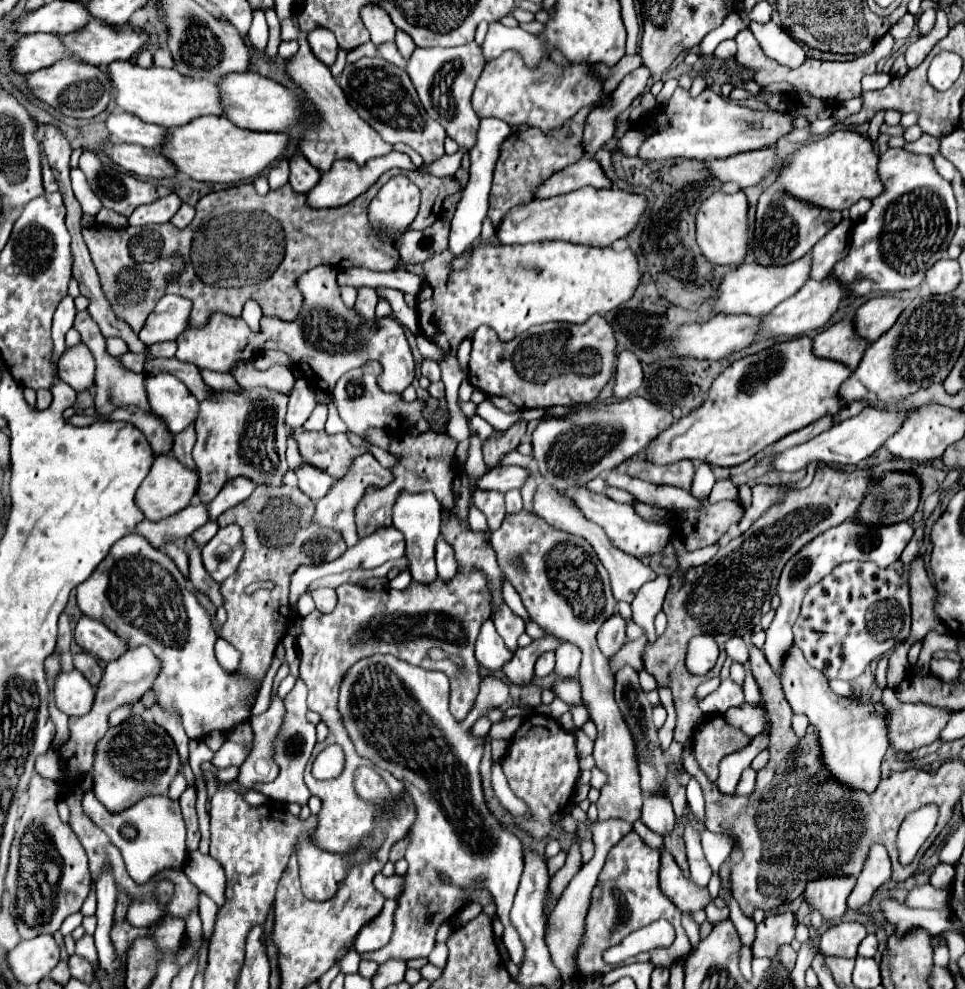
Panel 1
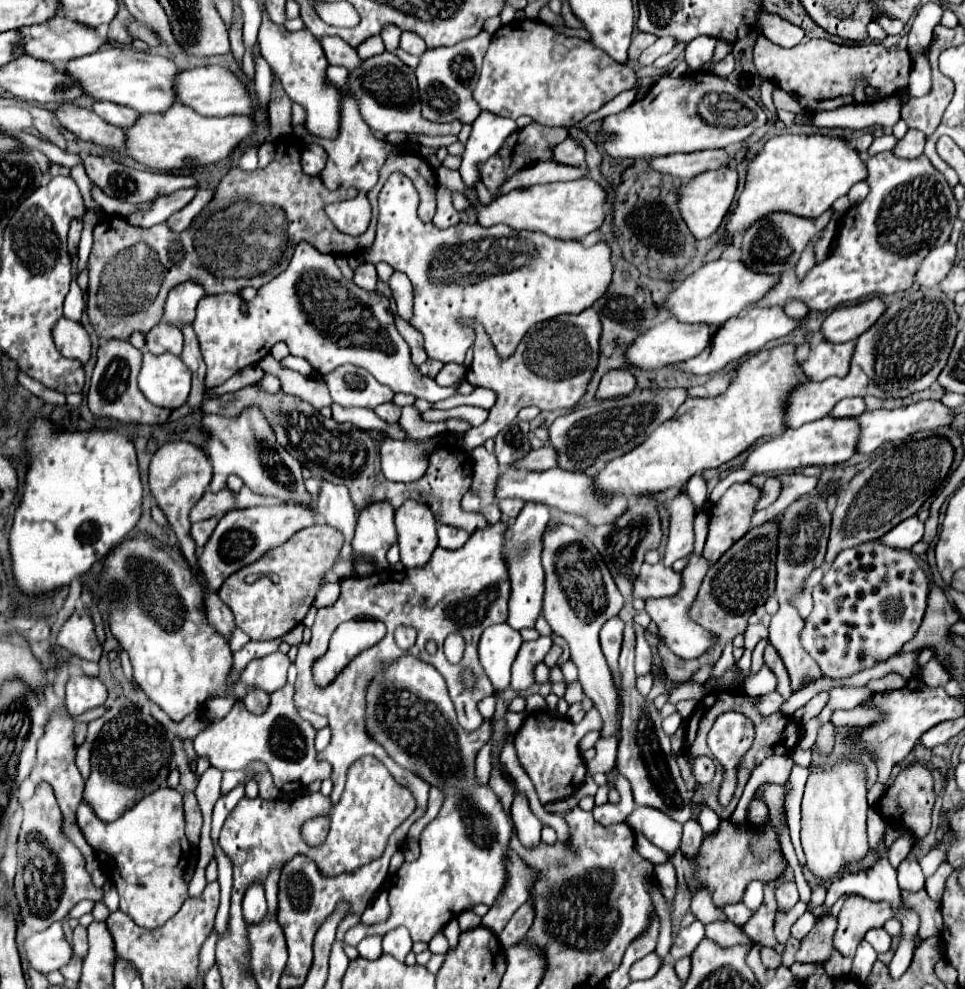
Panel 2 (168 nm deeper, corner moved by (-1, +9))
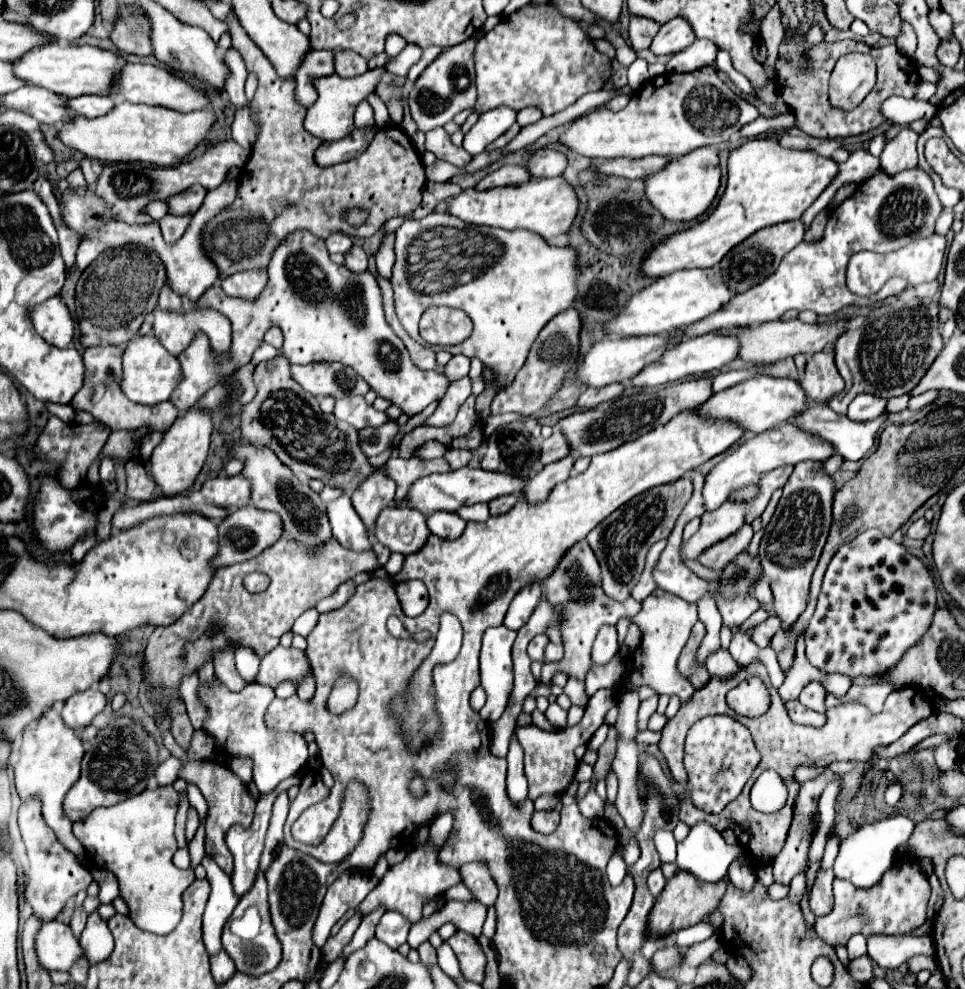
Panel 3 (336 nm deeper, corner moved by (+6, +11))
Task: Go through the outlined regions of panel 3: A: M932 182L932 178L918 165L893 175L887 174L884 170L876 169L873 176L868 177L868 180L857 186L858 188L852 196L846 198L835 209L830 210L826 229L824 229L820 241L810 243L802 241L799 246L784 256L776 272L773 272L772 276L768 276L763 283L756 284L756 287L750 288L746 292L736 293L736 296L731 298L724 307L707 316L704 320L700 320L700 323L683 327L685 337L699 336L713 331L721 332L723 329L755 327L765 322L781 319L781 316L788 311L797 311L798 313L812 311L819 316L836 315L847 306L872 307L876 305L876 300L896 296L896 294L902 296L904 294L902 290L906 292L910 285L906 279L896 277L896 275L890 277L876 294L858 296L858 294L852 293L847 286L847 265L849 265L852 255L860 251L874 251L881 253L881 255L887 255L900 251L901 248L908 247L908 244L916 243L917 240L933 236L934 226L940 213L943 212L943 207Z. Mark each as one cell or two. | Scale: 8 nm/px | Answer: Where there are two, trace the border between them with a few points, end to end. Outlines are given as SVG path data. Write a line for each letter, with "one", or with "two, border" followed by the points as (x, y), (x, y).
A: one

